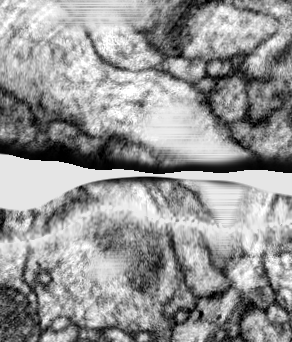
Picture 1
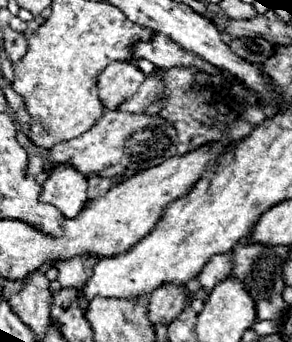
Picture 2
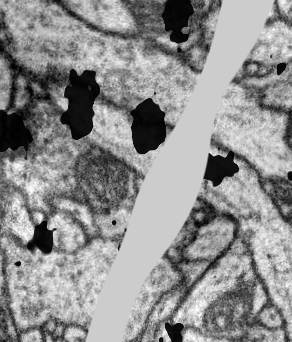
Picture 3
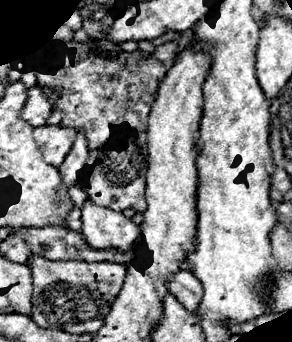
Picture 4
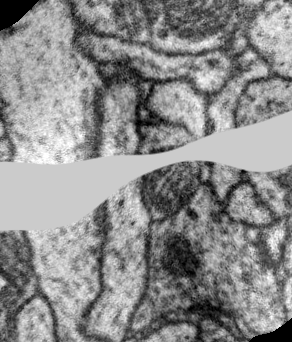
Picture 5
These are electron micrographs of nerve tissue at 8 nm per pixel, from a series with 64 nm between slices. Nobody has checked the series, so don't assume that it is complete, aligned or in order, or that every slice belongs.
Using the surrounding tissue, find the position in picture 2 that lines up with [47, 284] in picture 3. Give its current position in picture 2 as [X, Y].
[82, 40]

